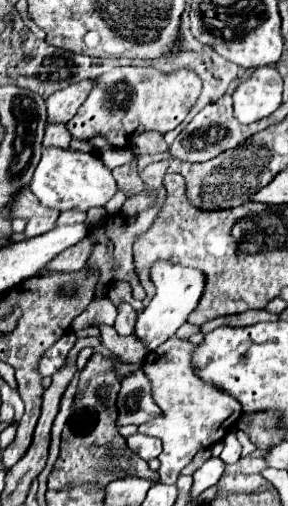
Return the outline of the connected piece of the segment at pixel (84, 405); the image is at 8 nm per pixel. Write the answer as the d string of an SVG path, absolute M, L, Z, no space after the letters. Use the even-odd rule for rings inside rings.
M94 352L86 368L80 370L70 422L66 422L62 430L60 456L54 464L52 474L48 476L48 488L60 490L64 486L76 486L76 484L108 486L112 480L124 476L140 476L152 482L158 480L158 474L152 472L148 464L142 458L138 458L138 454L134 454L126 446L126 440L118 434L118 426L116 426L118 390L120 390L120 380L114 374L112 362L102 354Z

